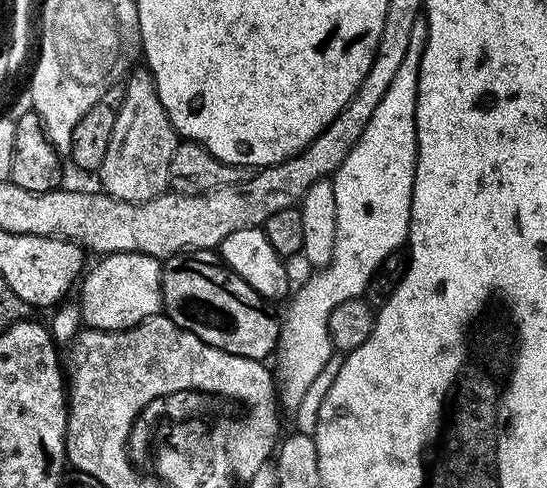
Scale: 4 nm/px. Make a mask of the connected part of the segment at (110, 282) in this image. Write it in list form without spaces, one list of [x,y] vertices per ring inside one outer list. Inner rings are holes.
[[[116,253],[104,255],[97,260],[94,268],[85,272],[82,283],[82,322],[87,328],[96,331],[126,331],[129,327],[135,327],[151,319],[163,310],[162,305],[162,263],[151,255],[140,253]]]

